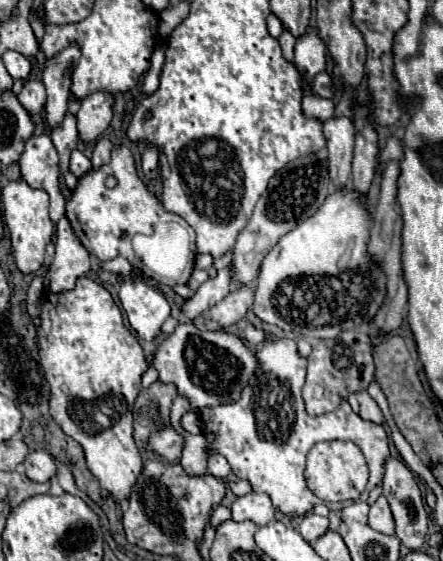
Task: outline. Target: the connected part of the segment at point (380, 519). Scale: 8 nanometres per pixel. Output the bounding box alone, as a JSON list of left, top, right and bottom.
[369,496,395,536]

